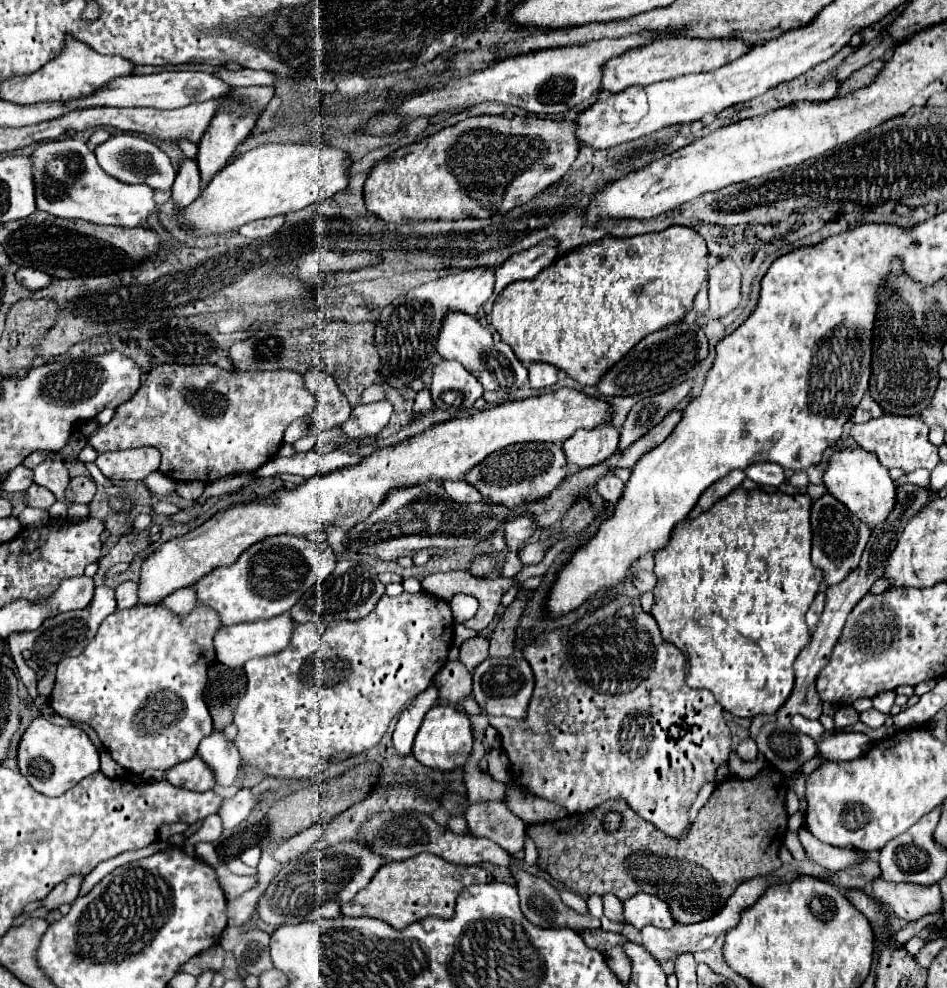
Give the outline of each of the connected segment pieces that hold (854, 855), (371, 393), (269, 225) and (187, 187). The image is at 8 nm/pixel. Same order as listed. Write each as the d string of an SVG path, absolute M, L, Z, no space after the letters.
M807 828L799 830L799 840L805 848L807 858L811 862L827 868L827 870L847 868L847 866L861 860L861 852L857 852L853 848L837 848L837 846L831 846L831 844L823 844L815 836L811 836L811 832Z
M373 384L367 390L363 390L361 398L363 398L363 402L377 402L377 400L385 398L385 390L383 390L381 384Z
M273 216L273 218L263 218L263 220L255 220L255 222L249 222L245 226L239 228L239 232L247 238L263 238L263 236L271 236L275 234L281 224L283 224L283 216Z
M185 158L177 172L175 184L171 188L171 198L179 210L187 208L189 204L193 204L199 198L199 194L201 194L199 180L201 178L199 178L199 170L197 170L197 162L191 158Z

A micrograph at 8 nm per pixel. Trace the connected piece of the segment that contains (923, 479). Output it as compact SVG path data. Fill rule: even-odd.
M919 468L907 476L901 476L895 481L896 485L903 485L907 483L915 484L915 486L927 486L931 480L931 472L925 470L925 468Z

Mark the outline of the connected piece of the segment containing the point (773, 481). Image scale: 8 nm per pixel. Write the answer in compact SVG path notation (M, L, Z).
M753 464L751 468L745 470L747 478L761 486L781 486L785 482L783 468L779 464Z

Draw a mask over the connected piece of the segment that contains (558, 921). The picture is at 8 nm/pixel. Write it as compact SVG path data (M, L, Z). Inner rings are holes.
M513 870L517 880L517 890L521 896L521 912L537 926L543 928L575 928L583 932L587 928L601 928L601 922L593 916L577 914L575 910L567 908L557 890L543 880L541 876L533 876L523 870Z

